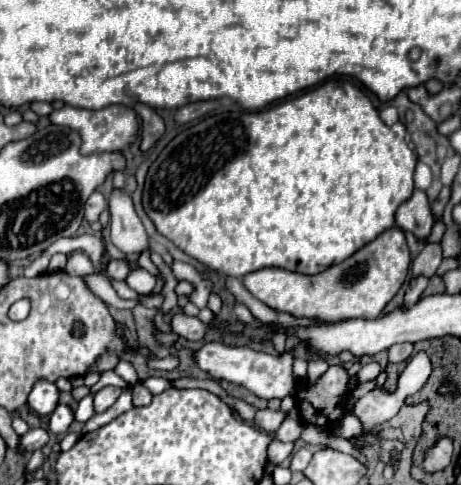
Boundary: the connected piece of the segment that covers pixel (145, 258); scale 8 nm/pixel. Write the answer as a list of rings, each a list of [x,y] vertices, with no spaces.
[[[150,250],[144,251],[142,254],[140,254],[137,263],[142,269],[147,270],[148,272],[152,273],[153,275],[160,276],[162,280],[164,280],[163,275],[158,270],[158,268],[153,264],[153,262],[150,260]]]

